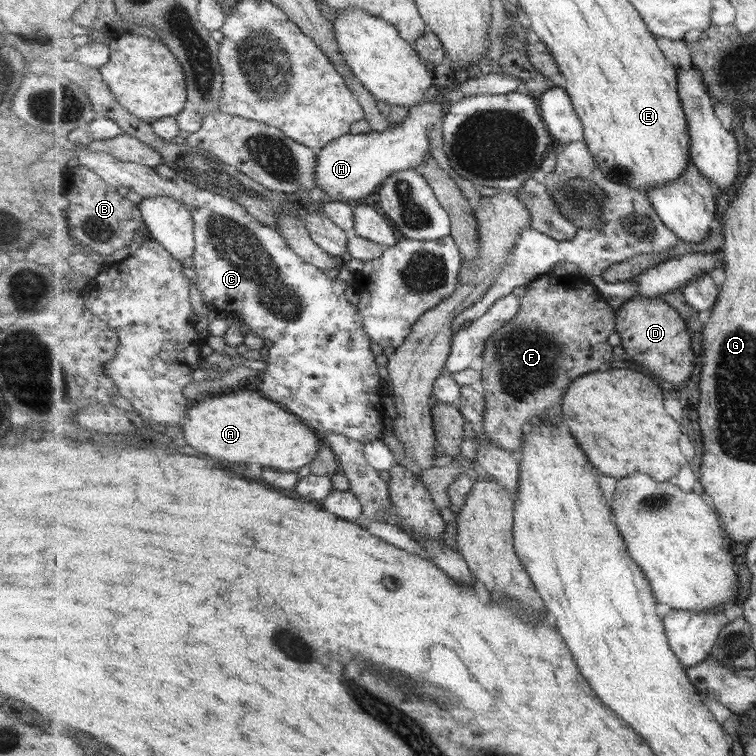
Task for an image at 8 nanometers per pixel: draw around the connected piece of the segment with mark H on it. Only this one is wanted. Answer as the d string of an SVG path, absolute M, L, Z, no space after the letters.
M455 82L431 102L413 105L410 108L410 115L389 130L371 131L369 134L351 132L330 142L317 154L317 187L322 188L333 201L361 200L361 198L369 196L371 192L377 192L379 186L383 185L392 174L414 169L421 163L426 163L426 156L429 154L427 129L431 128L433 124L442 122L453 98L457 99L454 93L458 92L458 86L461 83Z

